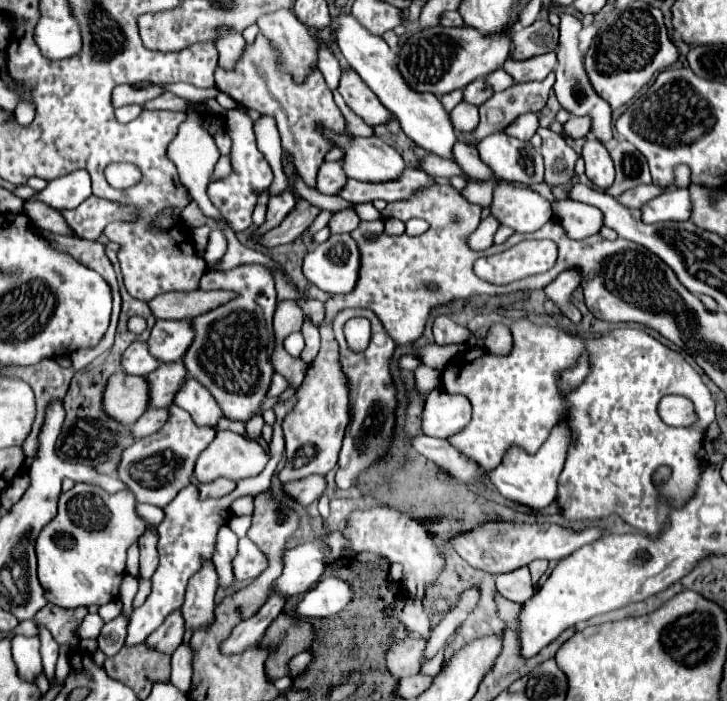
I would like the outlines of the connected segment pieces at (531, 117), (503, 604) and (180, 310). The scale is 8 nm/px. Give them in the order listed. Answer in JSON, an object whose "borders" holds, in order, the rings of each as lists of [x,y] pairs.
{"borders":[[[[525,113],[525,115],[519,115],[517,121],[513,121],[507,129],[503,129],[509,137],[515,137],[519,141],[529,141],[535,131],[539,127],[539,121],[537,121],[537,115],[535,113]]],[[[499,597],[497,605],[499,605],[499,615],[503,617],[505,625],[511,627],[511,623],[515,623],[513,619],[519,615],[519,603],[513,603],[513,601],[507,601],[507,599]]],[[[189,291],[189,293],[161,293],[149,301],[149,309],[157,319],[193,319],[209,309],[227,303],[235,293],[229,291]]]]}

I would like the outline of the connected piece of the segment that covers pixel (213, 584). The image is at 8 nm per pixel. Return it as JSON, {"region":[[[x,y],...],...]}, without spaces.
{"region":[[[203,561],[199,573],[195,573],[187,585],[183,617],[187,629],[197,629],[199,625],[211,623],[215,609],[215,591],[217,591],[217,573],[213,561]]]}

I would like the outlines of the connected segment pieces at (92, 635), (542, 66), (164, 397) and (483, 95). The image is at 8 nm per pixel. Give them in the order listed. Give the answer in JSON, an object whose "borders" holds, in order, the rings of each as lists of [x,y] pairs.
{"borders":[[[[89,613],[89,615],[83,619],[83,623],[79,625],[77,633],[79,633],[81,639],[97,639],[103,625],[105,625],[105,621],[103,621],[97,613]]],[[[551,51],[525,61],[507,59],[503,69],[513,77],[515,83],[527,83],[527,81],[543,81],[553,71],[555,63],[557,63],[557,57]]],[[[163,363],[155,373],[147,375],[149,383],[149,407],[169,407],[181,383],[187,377],[187,369],[183,363]]],[[[477,79],[477,81],[473,81],[471,85],[467,85],[463,89],[463,101],[465,103],[471,103],[471,105],[477,105],[477,107],[481,103],[485,103],[491,95],[493,95],[493,91],[485,85],[483,79]]]]}

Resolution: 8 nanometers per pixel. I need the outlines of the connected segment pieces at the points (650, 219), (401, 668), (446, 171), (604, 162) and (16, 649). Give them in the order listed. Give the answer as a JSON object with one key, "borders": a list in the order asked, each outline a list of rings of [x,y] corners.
{"borders":[[[[687,189],[663,193],[641,207],[641,217],[647,223],[687,221],[691,217],[691,201]]],[[[405,637],[403,641],[393,641],[391,649],[387,651],[387,657],[385,657],[387,671],[395,679],[417,675],[419,669],[421,669],[423,649],[425,649],[425,641],[423,639]]],[[[427,155],[427,157],[423,159],[421,167],[423,167],[425,173],[439,175],[439,177],[445,177],[445,179],[449,179],[449,177],[453,177],[453,175],[463,175],[461,169],[459,169],[453,161],[447,161],[447,159],[435,157],[435,155]]],[[[589,135],[581,155],[585,159],[585,175],[589,177],[589,181],[595,183],[601,191],[607,191],[613,185],[615,169],[605,145]]],[[[15,635],[11,639],[11,645],[13,645],[13,659],[15,659],[19,673],[27,681],[35,681],[35,675],[43,671],[41,655],[39,655],[39,639]]]]}

